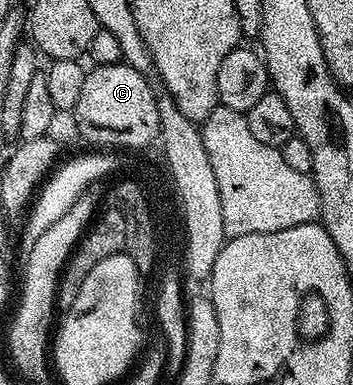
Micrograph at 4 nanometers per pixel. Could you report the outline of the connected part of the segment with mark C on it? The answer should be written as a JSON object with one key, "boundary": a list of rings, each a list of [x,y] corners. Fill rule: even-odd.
{"boundary":[[[122,61],[92,66],[73,112],[80,133],[103,149],[110,143],[139,143],[143,149],[150,148],[159,133],[159,110],[156,92],[151,92],[147,83],[150,83],[148,76],[137,73],[137,69]]]}

